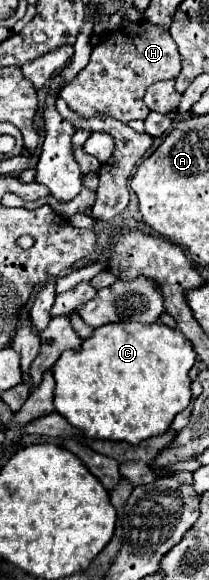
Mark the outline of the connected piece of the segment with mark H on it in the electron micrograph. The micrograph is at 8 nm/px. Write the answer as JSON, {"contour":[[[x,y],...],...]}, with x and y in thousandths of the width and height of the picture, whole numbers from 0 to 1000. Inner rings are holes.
{"contour":[[[675,34],[636,55],[569,55],[522,59],[493,66],[493,72],[435,90],[435,103],[349,138],[349,145],[321,145],[282,166],[349,186],[368,197],[426,203],[426,200],[531,200],[608,214],[617,207],[694,207],[713,197],[713,186],[684,176],[694,155],[751,141],[818,131],[847,131],[866,121],[866,103],[847,79],[799,52],[732,48],[722,41],[694,41]]]}

